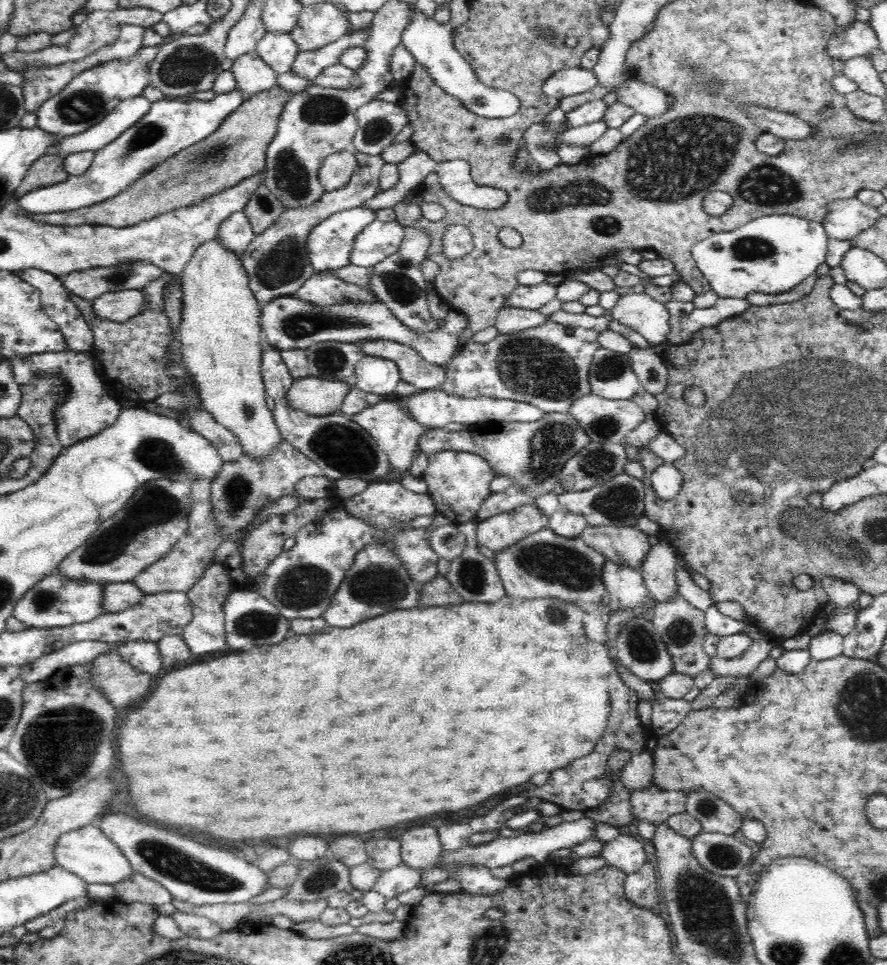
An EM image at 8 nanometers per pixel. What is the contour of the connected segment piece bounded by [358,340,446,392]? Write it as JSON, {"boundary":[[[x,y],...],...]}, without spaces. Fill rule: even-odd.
{"boundary":[[[365,340],[360,343],[365,355],[393,360],[401,378],[412,384],[417,392],[437,389],[446,380],[443,366],[430,364],[412,349],[390,340]]]}

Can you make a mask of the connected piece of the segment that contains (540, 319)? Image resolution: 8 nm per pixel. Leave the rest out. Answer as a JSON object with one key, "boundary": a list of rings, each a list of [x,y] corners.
{"boundary":[[[502,308],[498,313],[495,328],[499,334],[513,334],[548,324],[551,316],[541,313],[539,310]]]}

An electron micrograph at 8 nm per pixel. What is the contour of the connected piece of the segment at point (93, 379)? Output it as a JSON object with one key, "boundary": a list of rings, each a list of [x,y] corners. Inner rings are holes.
{"boundary":[[[93,351],[38,352],[36,354],[20,355],[11,358],[12,372],[16,382],[24,384],[28,380],[40,378],[48,372],[59,372],[70,385],[70,396],[66,404],[55,410],[57,435],[63,448],[68,448],[84,439],[96,436],[105,428],[116,422],[121,408],[116,397],[110,397],[104,388],[104,378],[95,367]]]}

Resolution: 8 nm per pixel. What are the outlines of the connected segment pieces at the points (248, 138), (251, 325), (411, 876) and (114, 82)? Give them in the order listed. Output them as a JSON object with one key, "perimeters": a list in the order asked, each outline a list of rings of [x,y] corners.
{"perimeters":[[[[276,86],[243,101],[210,136],[176,152],[160,164],[154,164],[116,196],[74,211],[46,214],[30,212],[26,213],[26,217],[34,222],[65,227],[89,224],[124,228],[182,207],[196,206],[209,196],[240,184],[241,180],[249,176],[263,173],[266,168],[266,148],[276,134],[278,116],[282,114],[282,108],[290,95]]],[[[212,239],[204,244],[200,245],[200,248],[194,252],[193,258],[190,260],[189,264],[186,266],[182,274],[182,284],[181,288],[183,291],[183,305],[181,322],[178,328],[178,342],[180,342],[180,353],[182,353],[182,360],[187,372],[195,380],[197,387],[197,392],[200,397],[202,397],[202,405],[204,409],[212,415],[216,421],[224,425],[228,430],[231,430],[241,441],[243,449],[248,454],[255,456],[256,458],[262,458],[262,456],[268,456],[280,442],[284,439],[281,432],[276,427],[274,422],[274,417],[272,417],[272,411],[266,406],[267,394],[264,388],[264,379],[262,379],[262,373],[260,373],[260,366],[262,366],[262,347],[260,344],[263,340],[263,329],[261,328],[261,316],[260,308],[261,306],[257,302],[255,295],[249,288],[249,277],[243,266],[243,260],[238,256],[235,256],[234,251],[226,249],[226,247],[220,245],[218,240]]],[[[400,863],[394,868],[382,871],[381,878],[376,882],[374,890],[381,892],[386,898],[396,898],[398,894],[416,888],[420,885],[421,870],[409,868],[406,864]]],[[[165,44],[143,46],[126,59],[102,62],[80,72],[56,96],[46,100],[37,110],[37,125],[59,138],[74,136],[92,128],[112,112],[122,100],[143,94],[144,89],[151,84],[151,66],[158,56],[158,51],[162,50]]]]}

